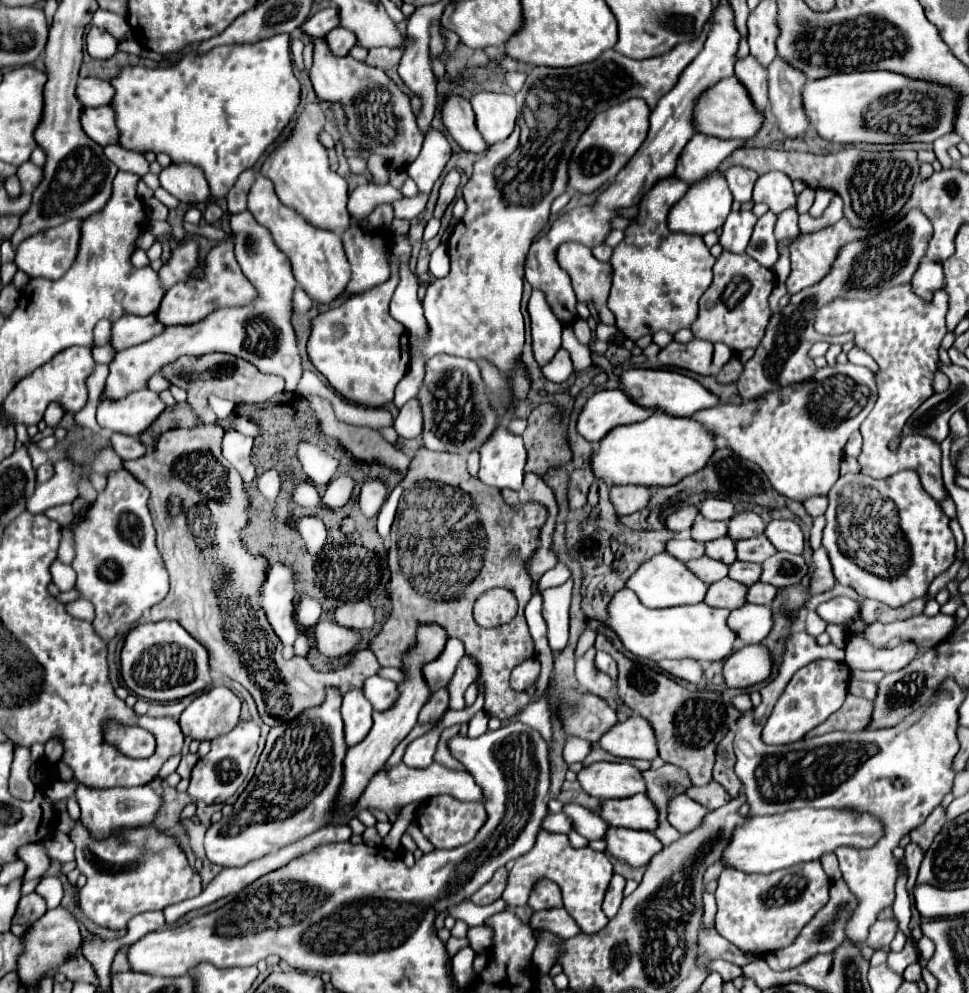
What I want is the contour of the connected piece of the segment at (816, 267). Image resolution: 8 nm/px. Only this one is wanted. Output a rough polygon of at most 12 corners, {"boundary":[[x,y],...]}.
{"boundary":[[847,218],[795,240],[787,292],[813,286],[829,272],[849,240],[877,229],[854,228]]}

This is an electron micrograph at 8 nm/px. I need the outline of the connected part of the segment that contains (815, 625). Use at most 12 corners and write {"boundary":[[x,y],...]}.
{"boundary":[[809,610],[805,630],[811,636],[823,634],[827,624]]}

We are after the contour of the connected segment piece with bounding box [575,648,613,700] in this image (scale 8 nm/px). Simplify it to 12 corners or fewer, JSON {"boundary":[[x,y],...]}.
{"boundary":[[595,648],[577,658],[575,676],[583,690],[611,698],[613,680],[595,670]]}

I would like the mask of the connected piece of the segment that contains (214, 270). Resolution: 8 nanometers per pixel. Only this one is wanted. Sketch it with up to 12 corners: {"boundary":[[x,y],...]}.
{"boundary":[[233,244],[215,246],[203,278],[175,284],[157,308],[165,326],[185,326],[257,291]]}

